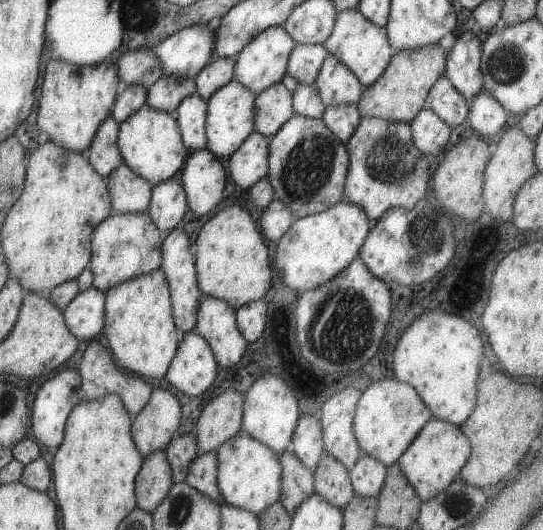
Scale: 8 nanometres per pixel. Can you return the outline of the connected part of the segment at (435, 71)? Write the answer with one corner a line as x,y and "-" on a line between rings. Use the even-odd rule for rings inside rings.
429,44
424,48
398,51
386,70
373,85
364,88
358,108
361,117
382,117
392,122
409,122
424,107
433,84
446,70
447,51
441,44

